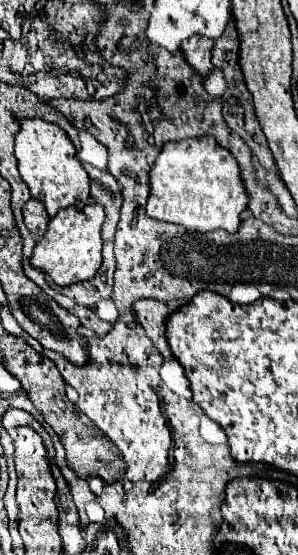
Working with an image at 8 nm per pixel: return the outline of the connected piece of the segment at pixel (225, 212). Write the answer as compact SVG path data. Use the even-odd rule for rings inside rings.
M210 136L166 142L148 172L148 182L150 194L146 214L154 220L172 222L188 230L210 232L222 228L226 232L236 232L240 214L248 204L238 162Z

